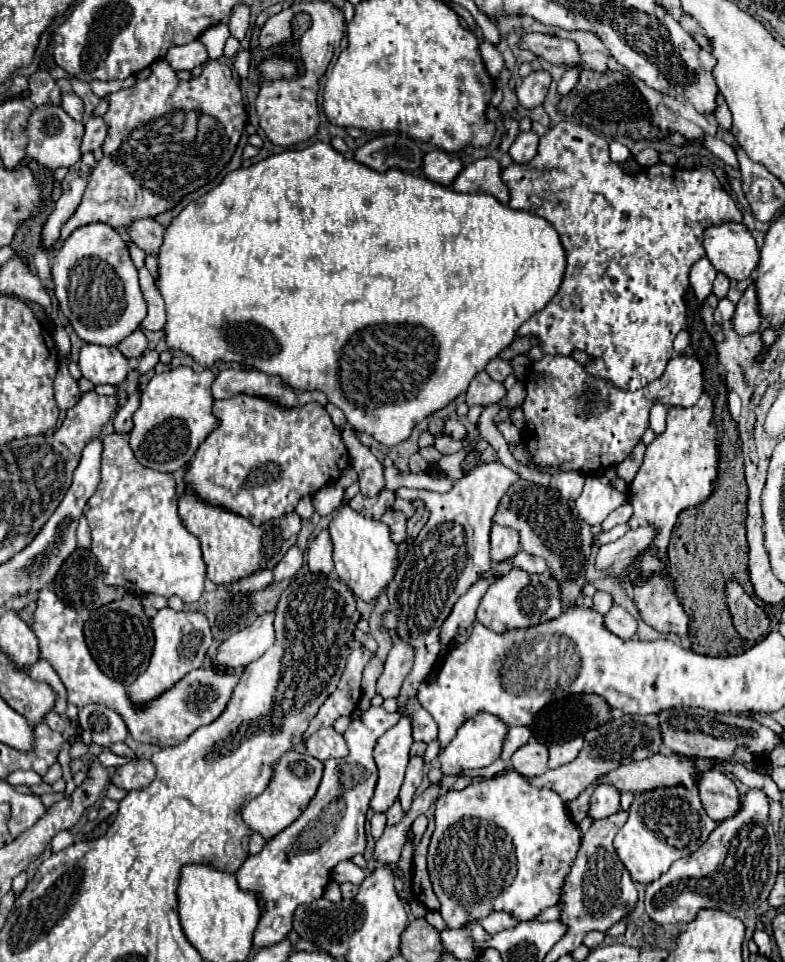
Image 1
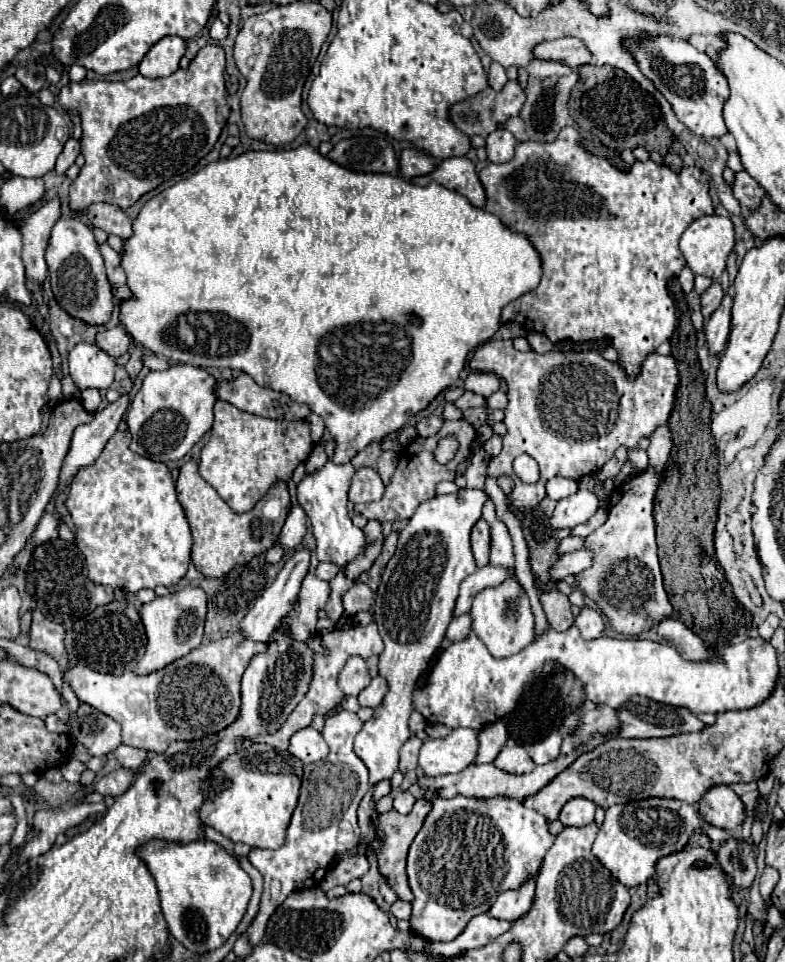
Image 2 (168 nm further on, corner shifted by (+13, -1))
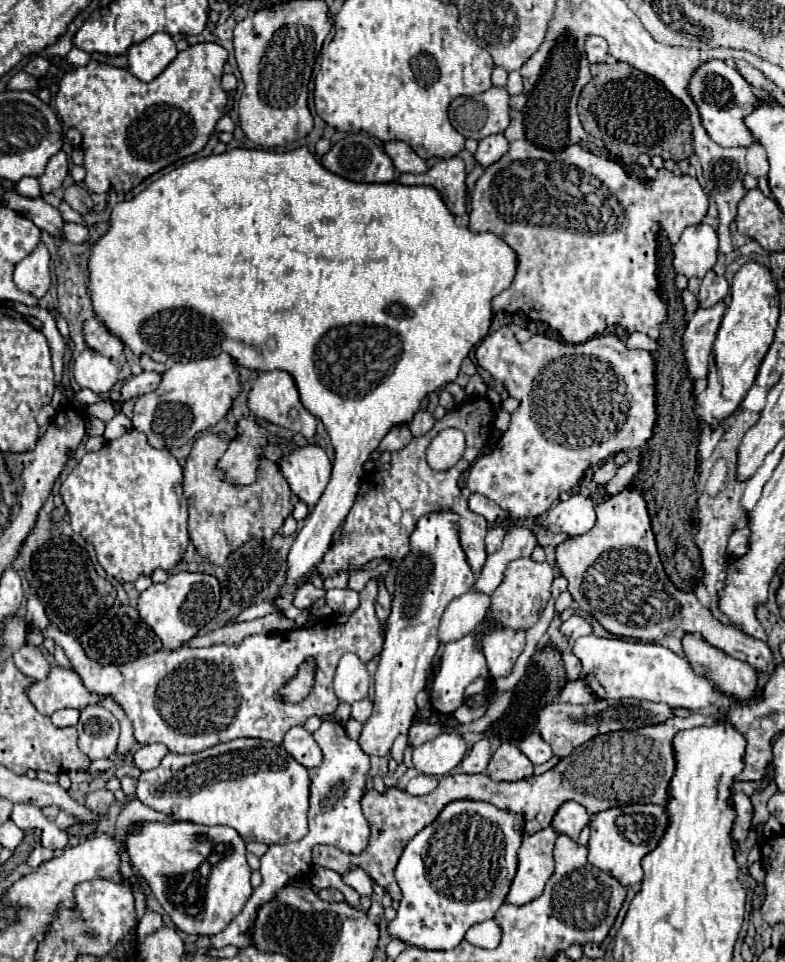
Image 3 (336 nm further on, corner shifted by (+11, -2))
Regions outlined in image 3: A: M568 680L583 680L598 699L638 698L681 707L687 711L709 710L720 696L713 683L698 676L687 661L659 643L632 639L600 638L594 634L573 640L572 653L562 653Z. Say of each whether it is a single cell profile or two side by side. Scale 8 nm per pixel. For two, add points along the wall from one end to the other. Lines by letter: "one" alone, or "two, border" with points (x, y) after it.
A: two, border (572, 652), (581, 664), (580, 678)

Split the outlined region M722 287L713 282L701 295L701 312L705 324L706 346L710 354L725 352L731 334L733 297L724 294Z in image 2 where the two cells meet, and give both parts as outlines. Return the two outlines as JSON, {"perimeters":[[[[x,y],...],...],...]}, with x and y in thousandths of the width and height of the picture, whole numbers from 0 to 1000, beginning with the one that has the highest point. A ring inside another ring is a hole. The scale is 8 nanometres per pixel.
{"perimeters":[[[[908,293],[906,298],[893,307],[893,324],[898,334],[903,333],[910,323],[916,320],[922,308],[918,299],[913,293]]],[[[922,306],[916,320],[898,334],[897,346],[904,368],[917,370],[924,366],[931,347],[932,317],[934,309]]]]}

